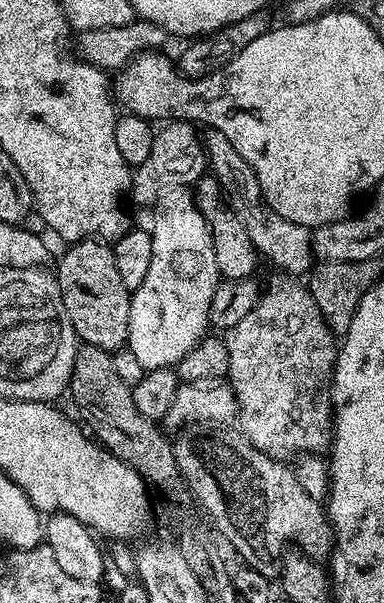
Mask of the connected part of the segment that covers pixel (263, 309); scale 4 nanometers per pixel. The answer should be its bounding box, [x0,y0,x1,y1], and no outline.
[224,274,339,460]

